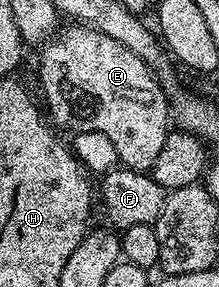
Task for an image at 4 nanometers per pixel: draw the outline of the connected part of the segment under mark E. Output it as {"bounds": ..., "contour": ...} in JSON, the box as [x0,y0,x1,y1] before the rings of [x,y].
{"bounds":[40,23,171,170],"contour":[[[76,23],[70,26],[70,29],[62,28],[55,39],[40,50],[41,89],[49,104],[48,120],[58,130],[70,129],[70,134],[73,135],[83,131],[103,131],[103,135],[107,135],[107,139],[115,143],[117,160],[124,168],[152,170],[155,159],[159,159],[159,151],[163,151],[163,143],[171,132],[171,101],[167,93],[165,97],[157,82],[158,74],[149,68],[146,61],[139,59],[135,51],[123,47],[123,43],[115,43],[111,35],[103,35]]]}

